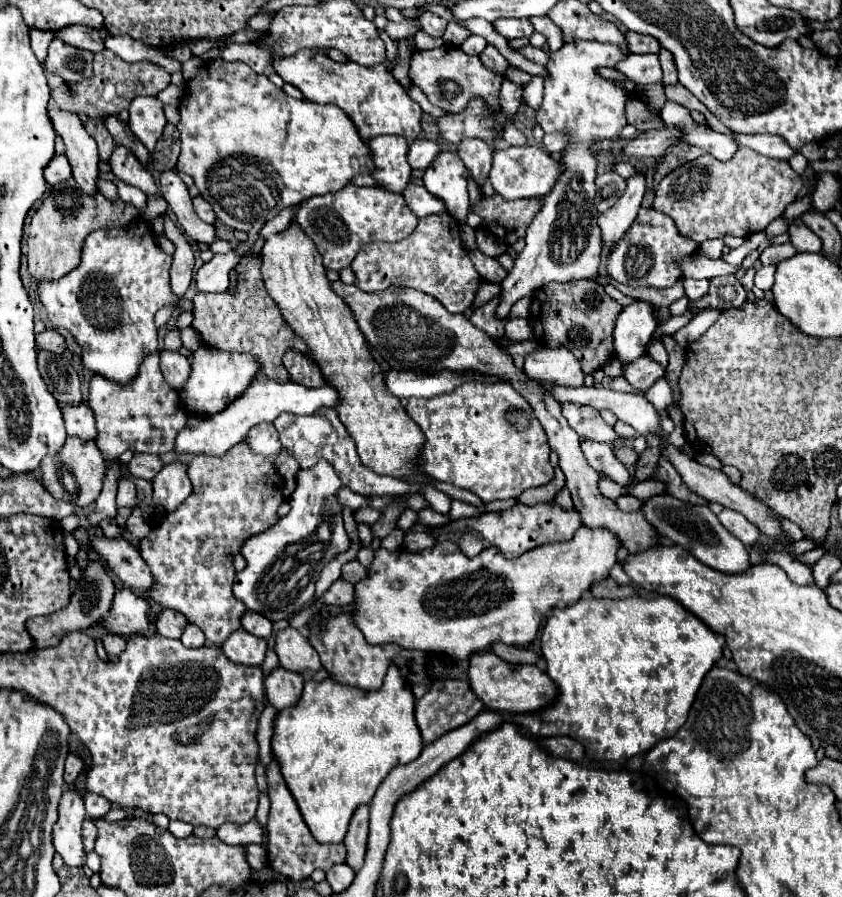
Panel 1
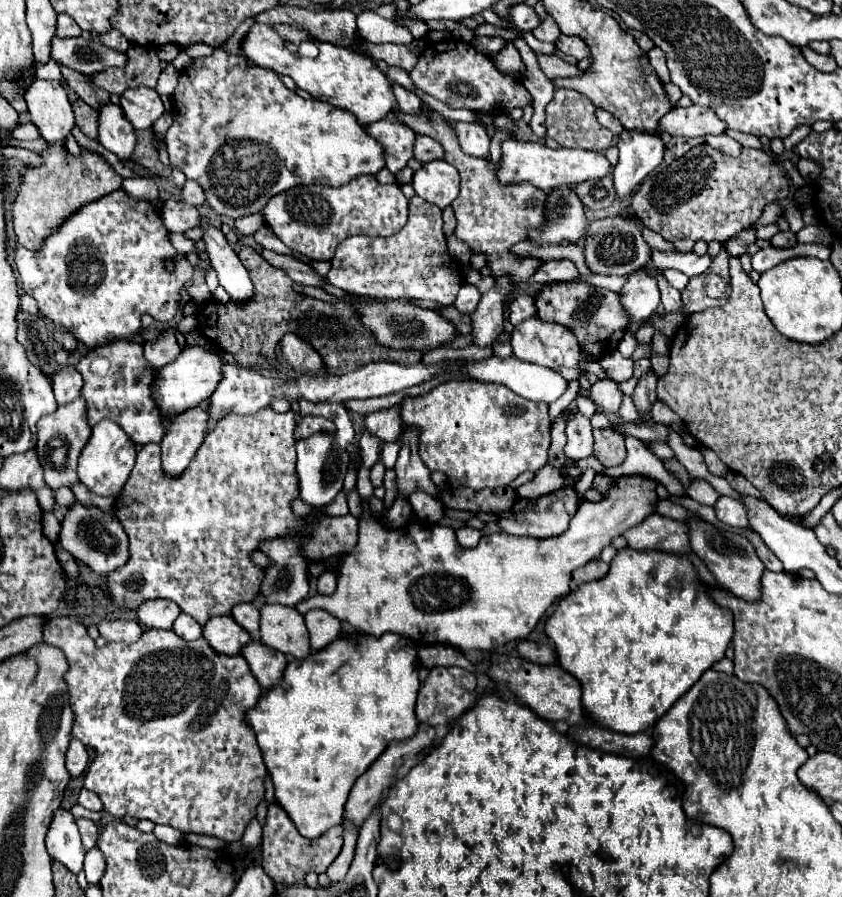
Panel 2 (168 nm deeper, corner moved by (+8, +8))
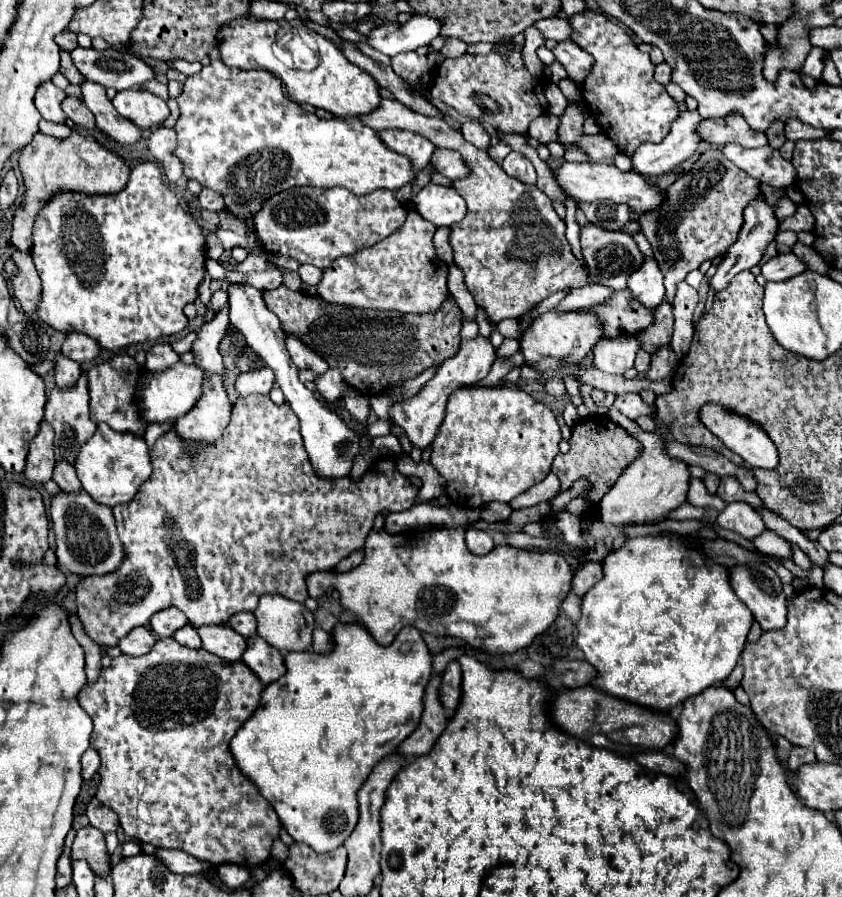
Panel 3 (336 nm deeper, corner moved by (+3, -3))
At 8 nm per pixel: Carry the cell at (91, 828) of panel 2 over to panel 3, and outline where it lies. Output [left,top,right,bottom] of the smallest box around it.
[72,826,110,874]

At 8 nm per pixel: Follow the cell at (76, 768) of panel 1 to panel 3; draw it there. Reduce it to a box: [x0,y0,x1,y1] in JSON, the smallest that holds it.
[82,748,100,780]

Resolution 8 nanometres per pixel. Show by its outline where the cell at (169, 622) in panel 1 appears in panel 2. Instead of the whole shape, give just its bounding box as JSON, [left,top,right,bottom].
[137,599,181,629]

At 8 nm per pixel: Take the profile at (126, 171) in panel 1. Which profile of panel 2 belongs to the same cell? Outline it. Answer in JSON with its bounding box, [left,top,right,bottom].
[99,103,135,161]

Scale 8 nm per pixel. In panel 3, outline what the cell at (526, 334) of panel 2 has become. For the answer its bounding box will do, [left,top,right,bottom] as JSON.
[520,312,602,372]

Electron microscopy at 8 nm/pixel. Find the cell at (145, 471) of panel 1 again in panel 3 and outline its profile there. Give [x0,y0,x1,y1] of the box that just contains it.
[76,394,416,646]

